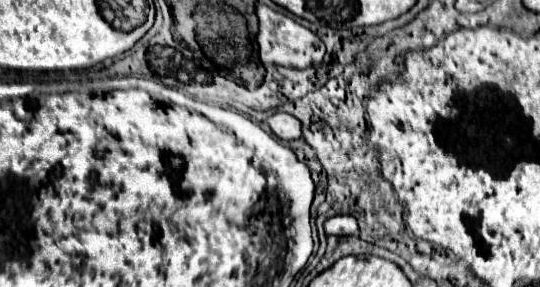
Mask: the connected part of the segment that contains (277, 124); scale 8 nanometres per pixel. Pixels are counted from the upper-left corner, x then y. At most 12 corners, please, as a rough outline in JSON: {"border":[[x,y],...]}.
{"border":[[275,113],[267,125],[279,139],[299,139],[299,119]]}

